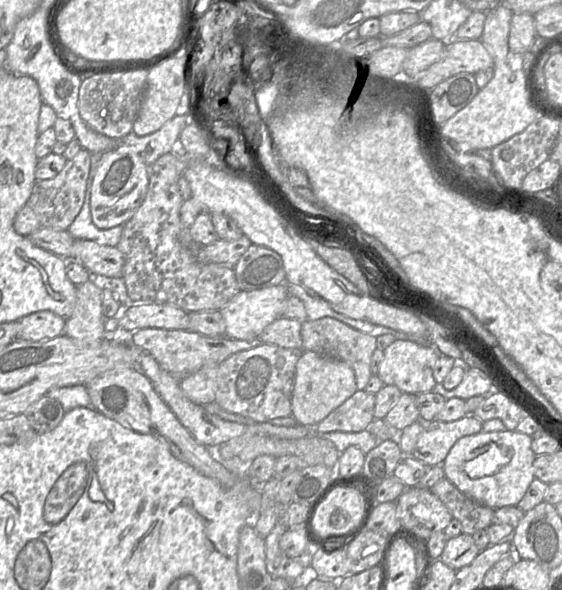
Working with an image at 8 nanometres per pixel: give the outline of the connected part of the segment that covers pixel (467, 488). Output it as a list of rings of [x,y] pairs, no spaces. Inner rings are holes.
[[[517,430],[479,432],[458,439],[442,463],[444,477],[474,502],[498,509],[517,506],[534,480],[533,436]]]

